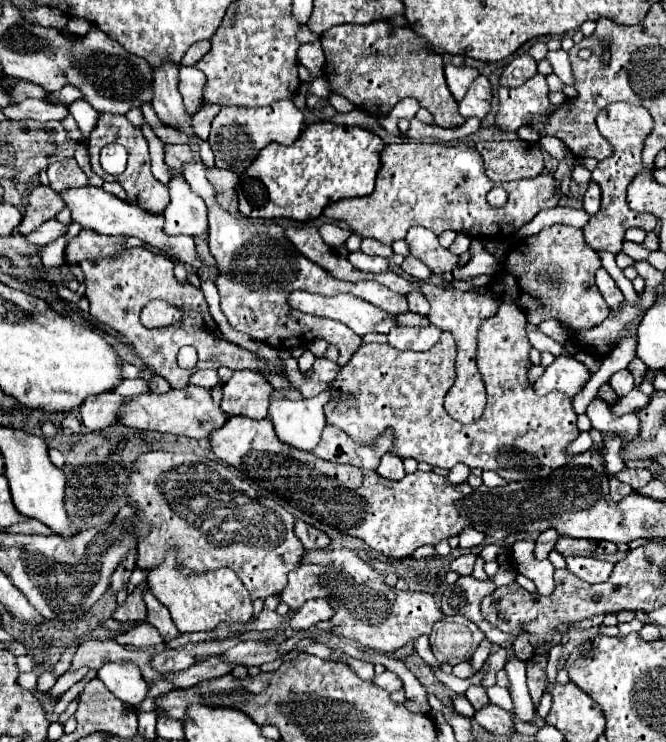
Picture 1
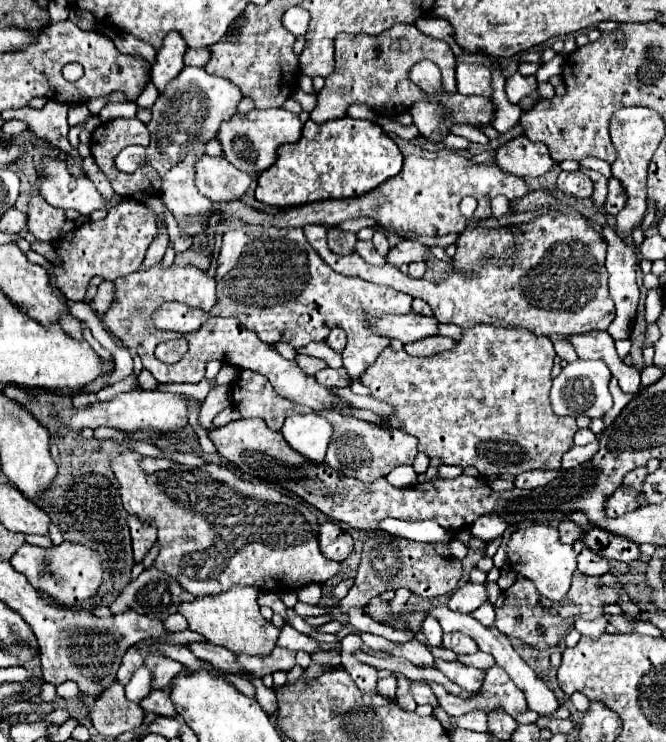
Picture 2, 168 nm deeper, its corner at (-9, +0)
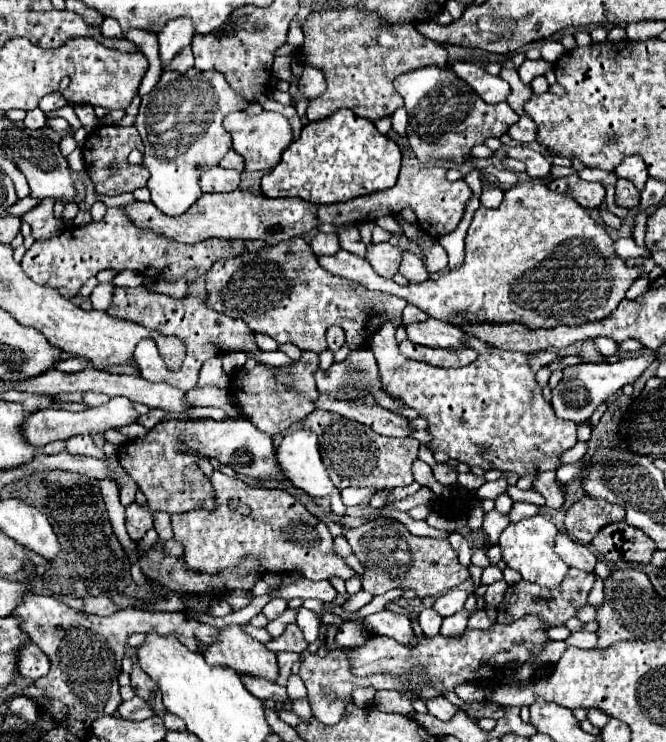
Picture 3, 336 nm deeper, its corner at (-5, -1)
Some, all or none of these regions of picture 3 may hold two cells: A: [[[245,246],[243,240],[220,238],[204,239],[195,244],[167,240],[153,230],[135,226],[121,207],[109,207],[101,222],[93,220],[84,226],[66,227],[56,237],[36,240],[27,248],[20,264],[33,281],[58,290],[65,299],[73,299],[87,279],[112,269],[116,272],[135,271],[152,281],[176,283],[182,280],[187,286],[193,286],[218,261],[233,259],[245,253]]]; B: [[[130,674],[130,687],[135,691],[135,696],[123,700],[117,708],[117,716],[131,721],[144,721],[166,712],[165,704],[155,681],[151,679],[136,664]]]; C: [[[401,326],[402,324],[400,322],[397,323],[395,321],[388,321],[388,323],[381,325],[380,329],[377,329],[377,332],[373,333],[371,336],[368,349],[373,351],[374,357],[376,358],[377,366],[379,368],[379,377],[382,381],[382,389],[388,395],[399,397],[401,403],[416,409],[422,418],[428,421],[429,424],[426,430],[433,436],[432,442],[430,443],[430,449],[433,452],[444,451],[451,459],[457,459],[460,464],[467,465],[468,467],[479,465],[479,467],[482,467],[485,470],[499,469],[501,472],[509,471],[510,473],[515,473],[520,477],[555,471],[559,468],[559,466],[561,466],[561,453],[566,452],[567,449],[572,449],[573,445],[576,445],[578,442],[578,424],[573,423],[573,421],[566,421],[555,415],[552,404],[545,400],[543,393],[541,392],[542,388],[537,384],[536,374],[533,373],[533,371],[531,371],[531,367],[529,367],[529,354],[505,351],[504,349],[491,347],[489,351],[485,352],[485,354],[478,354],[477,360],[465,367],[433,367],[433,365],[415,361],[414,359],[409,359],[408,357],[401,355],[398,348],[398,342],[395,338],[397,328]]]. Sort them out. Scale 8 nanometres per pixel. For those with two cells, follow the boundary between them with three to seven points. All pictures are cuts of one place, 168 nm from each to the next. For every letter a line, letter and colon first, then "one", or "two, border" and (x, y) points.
A: one
B: two, border (135, 696), (139, 696), (156, 714)
C: one

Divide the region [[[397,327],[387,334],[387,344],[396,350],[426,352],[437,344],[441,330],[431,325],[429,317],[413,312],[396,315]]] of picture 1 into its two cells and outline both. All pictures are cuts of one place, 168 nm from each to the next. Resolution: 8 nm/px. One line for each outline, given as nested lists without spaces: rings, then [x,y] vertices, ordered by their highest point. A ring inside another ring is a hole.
[[[406,312],[406,314],[396,315],[397,325],[408,326],[408,327],[426,327],[431,326],[429,317],[421,316],[413,312]]]
[[[397,325],[387,334],[387,344],[396,350],[426,352],[437,344],[441,332],[443,330],[433,325],[420,328]]]

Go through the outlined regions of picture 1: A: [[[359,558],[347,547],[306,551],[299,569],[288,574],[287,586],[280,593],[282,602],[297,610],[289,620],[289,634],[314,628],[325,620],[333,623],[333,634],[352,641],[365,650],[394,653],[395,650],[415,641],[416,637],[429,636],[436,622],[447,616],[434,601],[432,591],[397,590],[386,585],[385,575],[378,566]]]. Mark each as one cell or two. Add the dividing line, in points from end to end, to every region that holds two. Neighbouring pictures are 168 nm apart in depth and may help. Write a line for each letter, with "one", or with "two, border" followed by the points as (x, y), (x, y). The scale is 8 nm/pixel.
A: two, border (297, 610), (310, 598), (325, 597), (330, 601), (331, 607), (334, 610), (331, 619)

